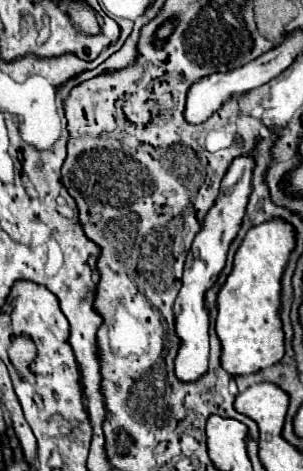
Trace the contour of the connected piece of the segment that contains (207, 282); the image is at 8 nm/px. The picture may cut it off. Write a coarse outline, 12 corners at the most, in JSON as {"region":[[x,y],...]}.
{"region":[[237,156],[189,250],[175,326],[175,374],[207,370],[209,310],[251,196],[253,156]]}

